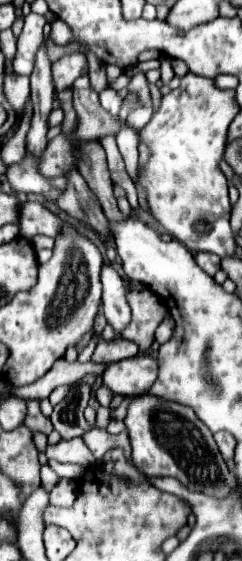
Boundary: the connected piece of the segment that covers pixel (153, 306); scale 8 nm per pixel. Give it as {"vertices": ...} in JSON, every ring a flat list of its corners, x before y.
{"vertices":[[150,290,128,292,128,302,132,308,132,320,128,328,124,328,122,338,136,342,140,352,146,352,154,342,154,332,166,314,166,306]]}

